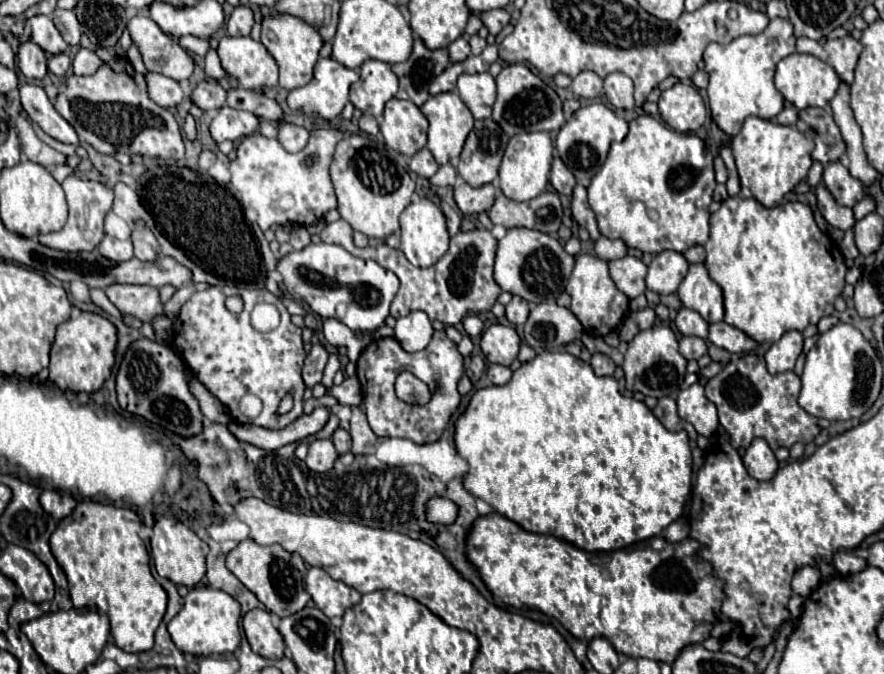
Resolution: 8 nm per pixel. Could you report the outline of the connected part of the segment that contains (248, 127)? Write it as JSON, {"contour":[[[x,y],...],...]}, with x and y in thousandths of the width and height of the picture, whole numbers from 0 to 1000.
{"contour":[[[250,159],[239,182],[239,203],[250,209],[273,209],[286,197],[293,194],[295,177],[291,171],[284,171],[284,165],[270,165],[261,159]]]}

